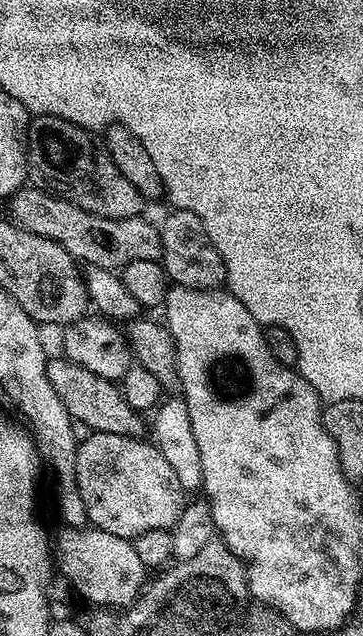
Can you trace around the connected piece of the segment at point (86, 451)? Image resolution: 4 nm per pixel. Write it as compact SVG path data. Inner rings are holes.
M91 432L88 437L78 445L76 454L76 486L84 499L88 521L94 527L130 541L145 534L145 530L174 528L185 507L185 499L183 484L174 466L163 457L166 455L154 443L146 444L146 439L137 436Z

